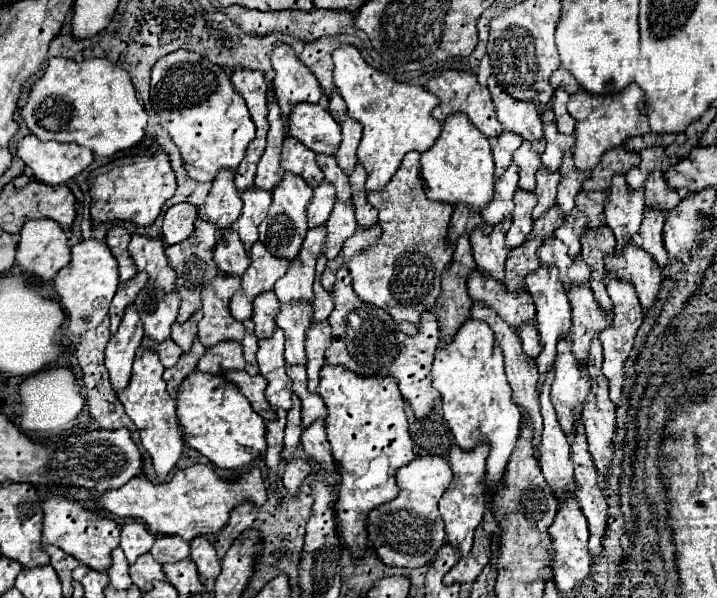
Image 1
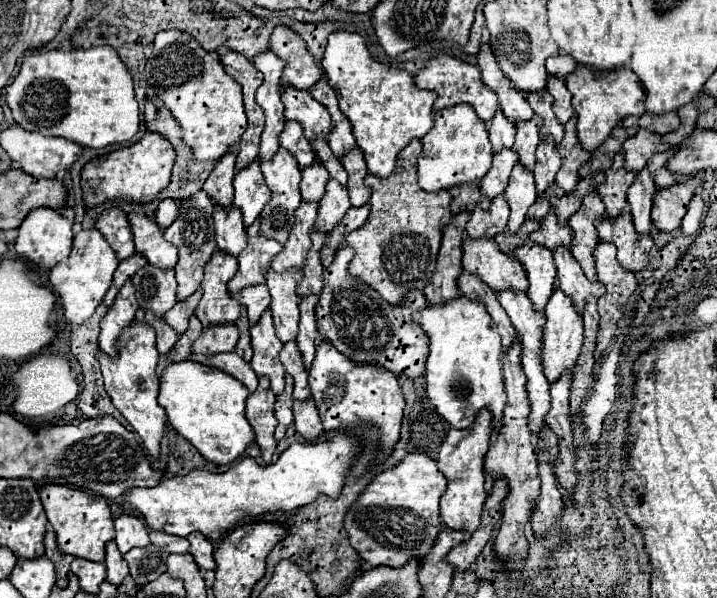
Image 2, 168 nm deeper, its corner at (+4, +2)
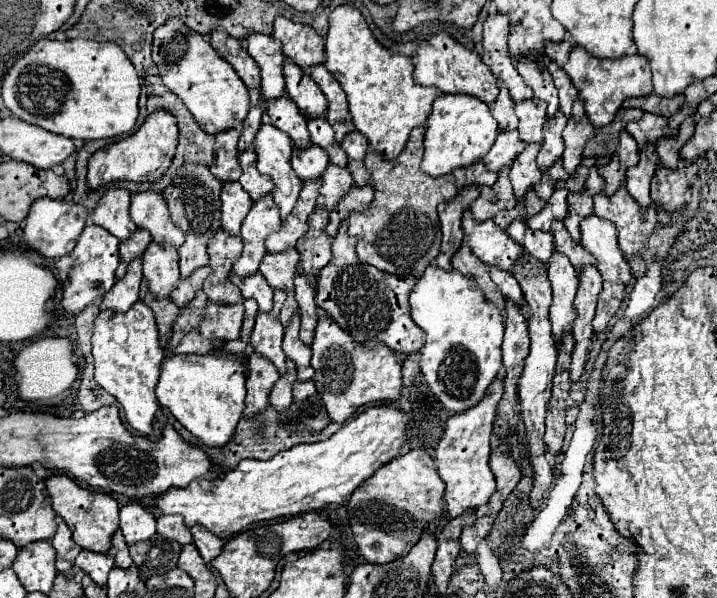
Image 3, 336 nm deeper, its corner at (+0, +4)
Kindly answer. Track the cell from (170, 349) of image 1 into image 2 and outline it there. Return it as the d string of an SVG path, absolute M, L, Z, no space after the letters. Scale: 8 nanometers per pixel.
M142 308L136 312L136 320L148 322L148 324L152 324L152 326L156 328L158 352L160 352L160 354L168 354L170 348L172 348L172 346L176 344L176 340L178 340L176 330L172 330L172 326L164 322L164 318L156 318L156 316L152 316L152 312L144 312Z

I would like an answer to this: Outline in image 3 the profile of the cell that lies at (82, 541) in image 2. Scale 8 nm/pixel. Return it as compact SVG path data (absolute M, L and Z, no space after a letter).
M64 474L50 476L46 480L46 488L48 488L48 494L52 498L54 512L64 518L64 522L72 530L74 542L80 548L84 548L84 550L108 554L110 546L112 546L110 544L112 534L118 530L118 502L110 494L106 494L106 492L80 488L74 480L70 480Z

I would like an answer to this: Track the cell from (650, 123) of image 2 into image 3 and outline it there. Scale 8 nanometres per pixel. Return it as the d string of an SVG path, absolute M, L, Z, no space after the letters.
M650 94L648 98L630 98L630 100L624 102L624 106L628 106L628 108L640 108L644 112L670 118L670 116L674 116L680 110L682 102L684 102L684 96L656 98L656 94Z

